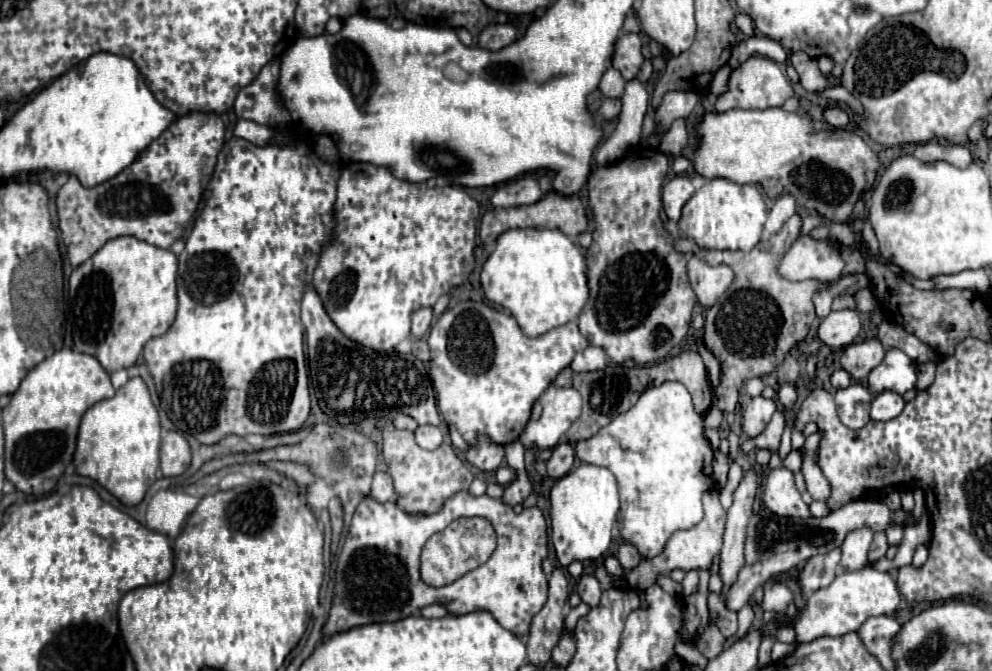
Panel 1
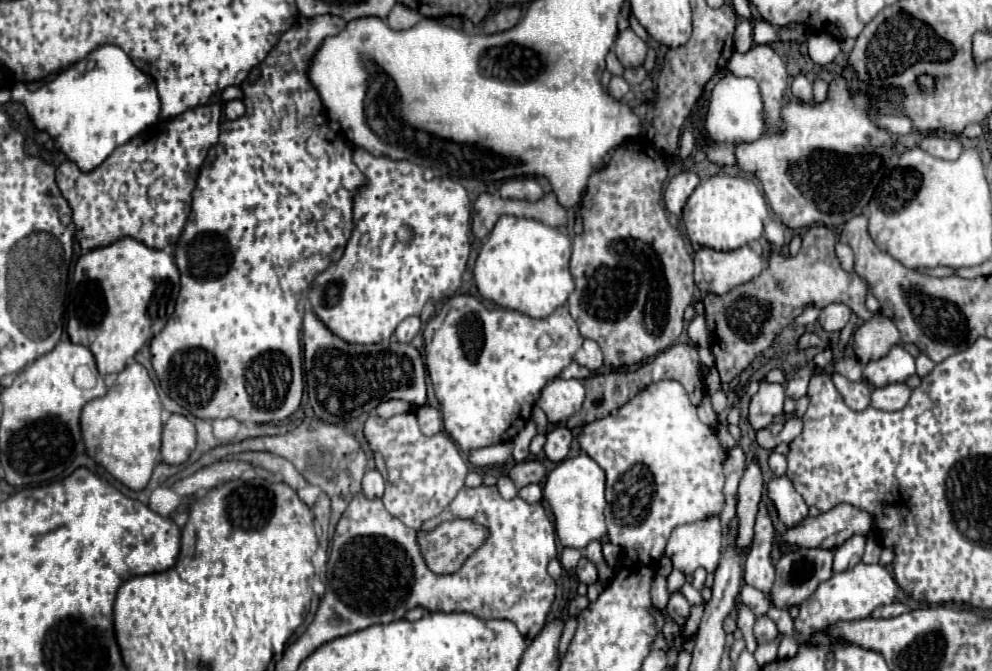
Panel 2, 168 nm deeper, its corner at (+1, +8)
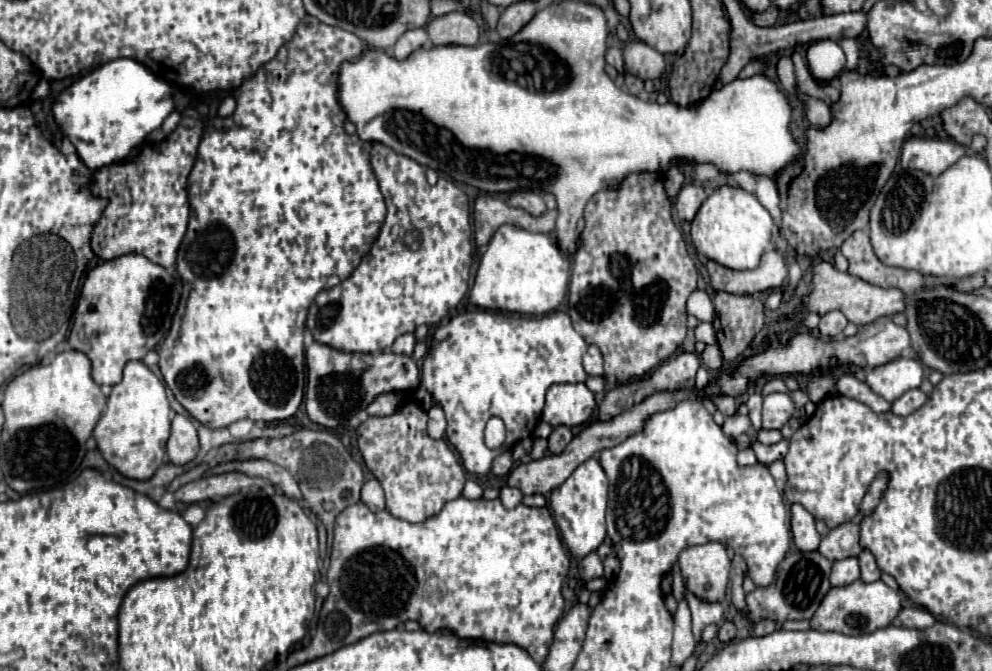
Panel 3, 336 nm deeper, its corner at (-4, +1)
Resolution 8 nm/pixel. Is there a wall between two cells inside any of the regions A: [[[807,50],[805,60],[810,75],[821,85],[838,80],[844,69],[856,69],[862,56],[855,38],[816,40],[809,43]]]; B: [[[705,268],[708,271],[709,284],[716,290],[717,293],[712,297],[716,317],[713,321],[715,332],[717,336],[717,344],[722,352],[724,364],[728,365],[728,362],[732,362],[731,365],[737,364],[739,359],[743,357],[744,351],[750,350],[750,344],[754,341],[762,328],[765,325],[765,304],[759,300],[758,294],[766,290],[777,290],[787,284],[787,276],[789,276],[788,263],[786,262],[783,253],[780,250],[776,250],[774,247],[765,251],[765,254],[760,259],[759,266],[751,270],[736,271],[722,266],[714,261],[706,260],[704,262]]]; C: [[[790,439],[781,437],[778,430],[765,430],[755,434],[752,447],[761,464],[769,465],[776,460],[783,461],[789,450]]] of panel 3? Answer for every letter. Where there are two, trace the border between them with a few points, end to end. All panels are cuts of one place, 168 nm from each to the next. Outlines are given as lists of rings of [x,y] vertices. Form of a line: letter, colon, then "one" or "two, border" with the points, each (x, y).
A: two, border (839, 41), (845, 56), (843, 64), (845, 68)
B: two, border (717, 291), (737, 294), (757, 295)
C: two, border (781, 437), (778, 441), (771, 444), (765, 444), (755, 439)

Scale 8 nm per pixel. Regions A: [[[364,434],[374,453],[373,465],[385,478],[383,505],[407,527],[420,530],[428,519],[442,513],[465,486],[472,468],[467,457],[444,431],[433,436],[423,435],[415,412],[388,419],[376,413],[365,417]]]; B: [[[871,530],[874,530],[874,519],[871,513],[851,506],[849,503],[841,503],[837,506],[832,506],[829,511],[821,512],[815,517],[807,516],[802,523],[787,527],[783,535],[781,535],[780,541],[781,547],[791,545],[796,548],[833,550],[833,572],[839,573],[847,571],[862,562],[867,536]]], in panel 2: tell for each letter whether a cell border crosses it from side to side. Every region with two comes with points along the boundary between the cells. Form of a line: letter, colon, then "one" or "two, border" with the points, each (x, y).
A: one
B: two, border (866, 537), (860, 533), (852, 534), (833, 550)

